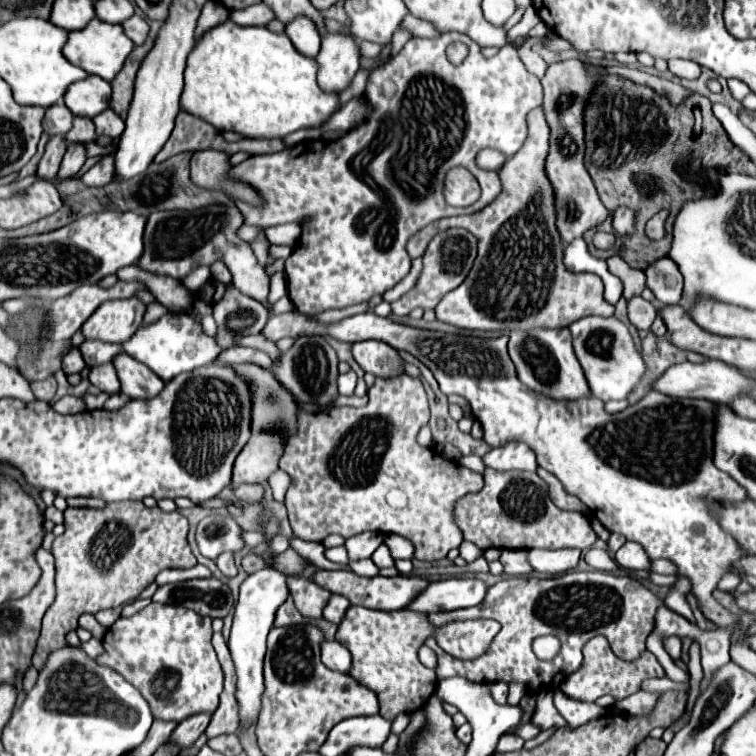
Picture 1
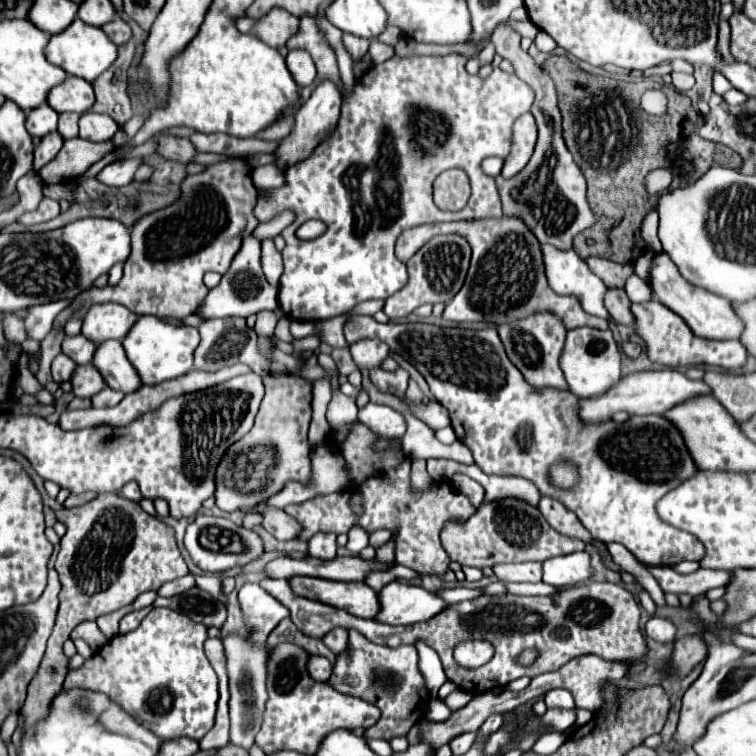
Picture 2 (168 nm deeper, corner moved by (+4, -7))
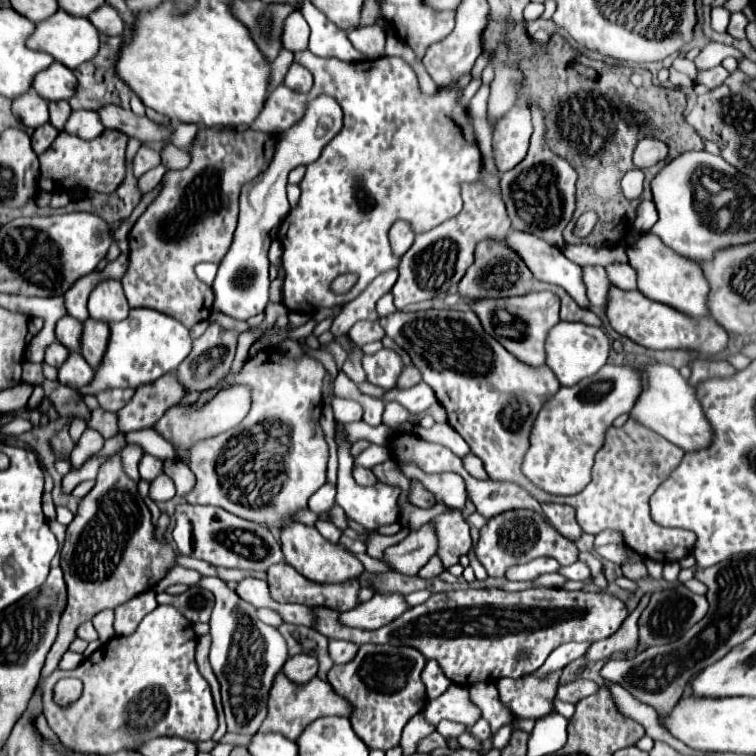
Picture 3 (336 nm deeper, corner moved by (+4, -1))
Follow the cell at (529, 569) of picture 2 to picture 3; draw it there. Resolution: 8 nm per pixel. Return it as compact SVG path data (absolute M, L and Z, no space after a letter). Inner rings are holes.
M538 557L538 559L532 559L524 565L518 565L518 567L512 567L506 577L510 581L530 581L530 579L536 579L544 573L556 573L560 569L560 563L552 557Z

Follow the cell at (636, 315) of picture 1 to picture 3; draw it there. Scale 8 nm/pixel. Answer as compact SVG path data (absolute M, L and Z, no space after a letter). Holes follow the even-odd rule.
M582 267L582 281L584 281L584 287L586 287L586 297L588 297L589 307L604 307L606 303L606 295L608 295L608 287L610 287L610 281L606 277L606 271L604 267Z

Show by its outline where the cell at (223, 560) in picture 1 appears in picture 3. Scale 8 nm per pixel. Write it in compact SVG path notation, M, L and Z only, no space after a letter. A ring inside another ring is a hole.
M202 577L196 587L210 589L216 595L216 605L210 615L212 645L208 659L216 679L220 681L228 731L254 735L266 719L266 701L272 681L288 659L286 641L276 627L262 623L254 613L256 609L238 599L238 595L234 595L234 591L218 577Z

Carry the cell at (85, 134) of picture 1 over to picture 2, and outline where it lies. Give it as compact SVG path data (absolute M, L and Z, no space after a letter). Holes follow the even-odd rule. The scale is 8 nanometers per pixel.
M62 113L62 115L60 115L60 121L58 121L58 133L60 133L64 139L78 137L78 119L80 119L80 115Z

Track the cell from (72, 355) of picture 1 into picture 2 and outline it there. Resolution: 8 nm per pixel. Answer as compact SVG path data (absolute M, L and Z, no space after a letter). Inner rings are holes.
M60 353L54 361L52 361L52 377L56 383L64 383L64 381L70 381L72 373L76 371L76 363L66 357L64 353Z

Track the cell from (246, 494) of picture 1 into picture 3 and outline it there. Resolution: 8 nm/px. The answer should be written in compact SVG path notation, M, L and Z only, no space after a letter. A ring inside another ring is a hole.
M298 521L286 525L286 529L282 529L280 533L280 543L282 543L282 553L286 557L286 563L314 583L344 583L364 573L364 565L352 551L348 551L340 543L332 543L324 539L314 525L304 525Z

